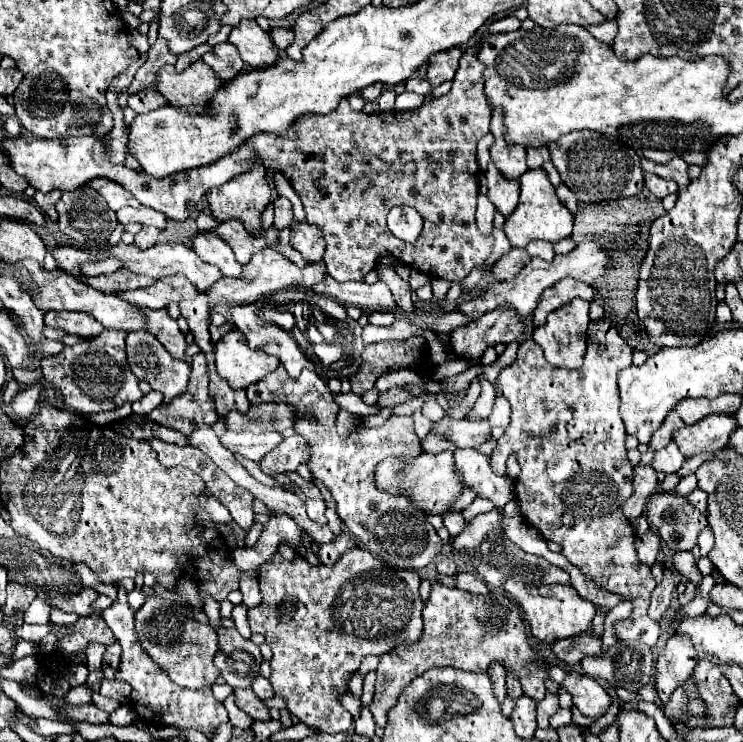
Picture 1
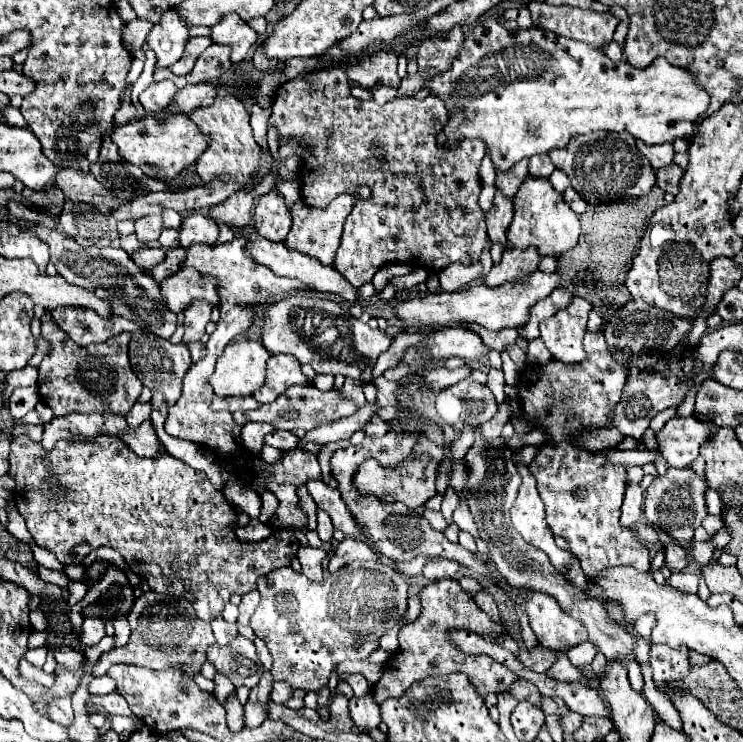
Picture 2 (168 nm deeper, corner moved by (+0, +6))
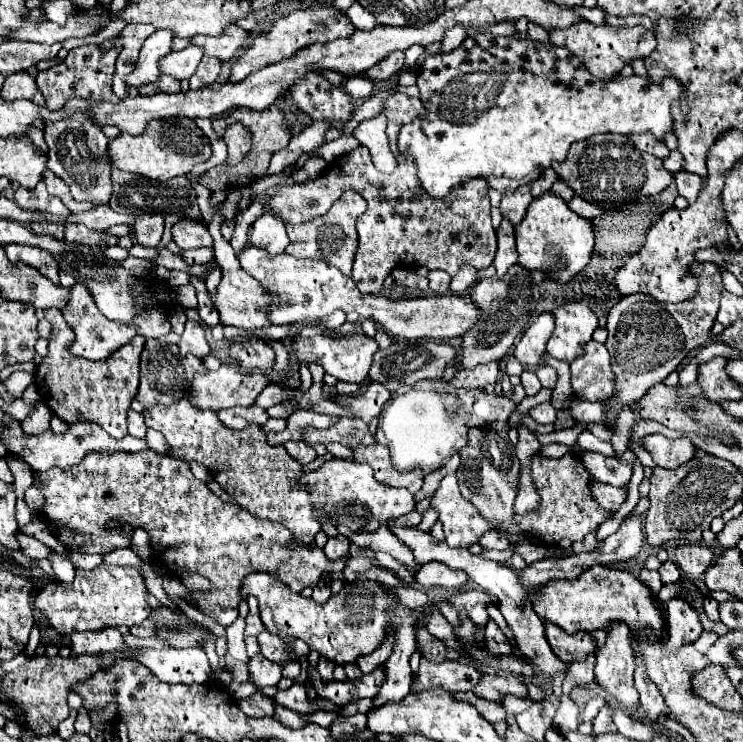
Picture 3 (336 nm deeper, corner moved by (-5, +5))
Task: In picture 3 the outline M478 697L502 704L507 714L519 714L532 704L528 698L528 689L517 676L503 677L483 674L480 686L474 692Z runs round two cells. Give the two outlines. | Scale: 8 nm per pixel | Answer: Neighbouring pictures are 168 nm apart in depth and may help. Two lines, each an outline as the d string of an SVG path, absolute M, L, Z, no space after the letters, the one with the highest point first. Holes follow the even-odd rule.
M483 674L480 686L476 686L474 692L478 697L496 701L502 704L509 697L517 697L518 699L528 698L528 689L517 676L503 677L498 675Z
M509 696L502 703L503 708L505 708L507 714L519 714L524 711L525 708L529 707L533 701L530 698L518 699L517 697Z

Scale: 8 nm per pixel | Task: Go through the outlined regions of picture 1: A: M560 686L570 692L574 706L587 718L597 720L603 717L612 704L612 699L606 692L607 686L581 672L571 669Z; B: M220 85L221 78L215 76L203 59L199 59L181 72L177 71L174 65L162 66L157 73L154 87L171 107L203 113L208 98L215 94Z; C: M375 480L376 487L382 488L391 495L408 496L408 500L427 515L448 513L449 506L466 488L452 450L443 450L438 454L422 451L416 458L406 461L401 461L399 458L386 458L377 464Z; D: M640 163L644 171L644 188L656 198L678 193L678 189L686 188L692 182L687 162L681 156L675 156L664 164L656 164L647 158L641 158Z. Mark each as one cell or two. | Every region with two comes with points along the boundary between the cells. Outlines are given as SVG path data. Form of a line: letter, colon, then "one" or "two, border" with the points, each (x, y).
A: one
B: one
C: one
D: two, border (644, 172), (652, 172), (661, 177), (670, 178), (678, 188)

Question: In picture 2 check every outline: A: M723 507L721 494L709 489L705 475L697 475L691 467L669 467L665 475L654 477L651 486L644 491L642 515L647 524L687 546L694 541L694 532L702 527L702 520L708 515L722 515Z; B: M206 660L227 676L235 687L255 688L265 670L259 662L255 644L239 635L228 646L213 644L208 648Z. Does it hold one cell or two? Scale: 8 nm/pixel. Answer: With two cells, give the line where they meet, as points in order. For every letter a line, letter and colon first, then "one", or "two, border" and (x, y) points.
A: two, border (710, 489), (705, 493), (708, 514)
B: one

